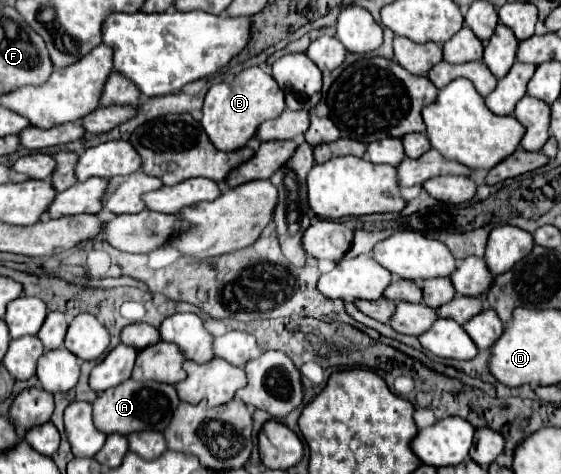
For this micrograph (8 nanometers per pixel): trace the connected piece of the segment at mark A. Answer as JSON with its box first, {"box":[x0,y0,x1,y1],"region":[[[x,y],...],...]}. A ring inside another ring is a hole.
{"box":[92,378,180,436],"region":[[[130,378],[98,394],[98,398],[92,404],[94,424],[104,434],[124,434],[124,436],[138,430],[164,430],[170,424],[172,414],[178,408],[178,404],[180,404],[180,398],[174,386]]]}

